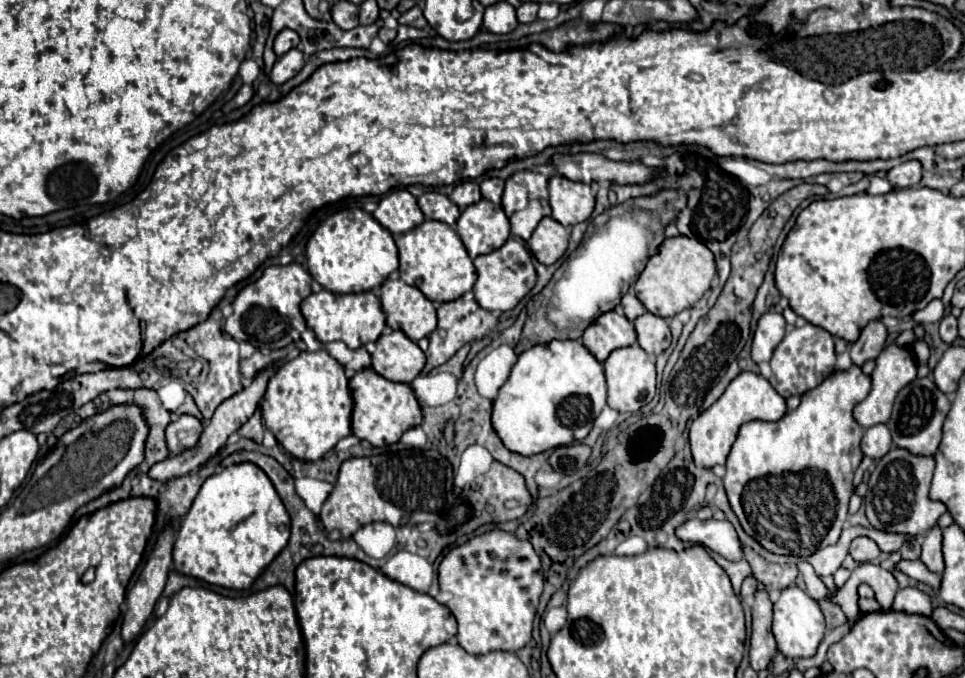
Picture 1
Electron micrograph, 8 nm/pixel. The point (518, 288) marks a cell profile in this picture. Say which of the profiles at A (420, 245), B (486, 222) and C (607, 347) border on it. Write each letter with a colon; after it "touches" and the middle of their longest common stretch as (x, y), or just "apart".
A: touches (476, 275)
B: touches (492, 250)
C: apart

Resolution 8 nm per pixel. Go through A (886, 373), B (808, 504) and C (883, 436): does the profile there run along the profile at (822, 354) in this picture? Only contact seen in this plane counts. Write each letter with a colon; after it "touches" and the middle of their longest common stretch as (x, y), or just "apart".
A: apart
B: touches (819, 384)
C: apart

